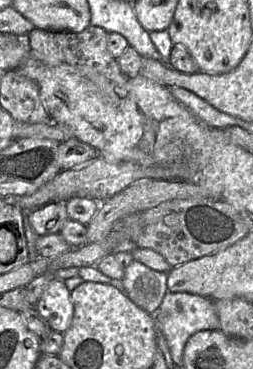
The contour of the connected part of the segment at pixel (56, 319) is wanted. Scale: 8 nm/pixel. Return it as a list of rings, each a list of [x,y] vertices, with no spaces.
[[[53,278],[35,305],[40,315],[48,322],[51,330],[64,333],[74,316],[71,292],[64,280]]]

